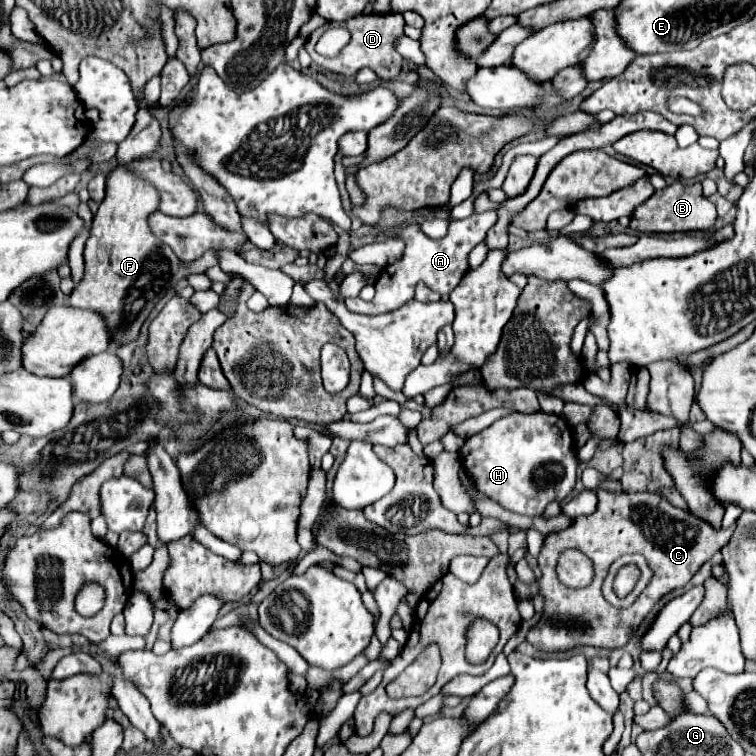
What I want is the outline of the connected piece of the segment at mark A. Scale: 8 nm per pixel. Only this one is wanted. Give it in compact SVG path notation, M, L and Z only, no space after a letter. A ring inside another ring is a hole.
M497 209L481 213L481 215L471 215L471 217L461 219L461 221L451 221L449 233L445 237L441 237L441 239L429 239L427 235L423 235L417 229L417 225L407 225L399 233L407 243L405 253L397 263L387 265L383 269L383 273L377 277L377 281L375 281L377 293L375 293L373 301L365 303L359 297L345 299L347 309L349 311L371 311L371 315L395 311L395 309L403 307L405 303L413 301L415 287L417 287L419 281L423 281L431 291L437 291L441 295L451 293L451 289L457 287L457 283L461 281L463 273L469 269L469 265L467 265L469 251L483 241L485 233L493 227L493 223L497 223Z

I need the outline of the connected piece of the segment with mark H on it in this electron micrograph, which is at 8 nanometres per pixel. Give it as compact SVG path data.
M509 413L501 419L497 419L493 425L483 429L481 433L469 437L459 449L461 465L473 479L477 479L477 489L503 505L509 511L527 515L527 517L537 517L543 513L543 509L557 501L565 501L565 497L571 493L575 479L577 479L577 453L573 451L573 433L569 423L553 413L531 413L531 415L521 415L521 413Z

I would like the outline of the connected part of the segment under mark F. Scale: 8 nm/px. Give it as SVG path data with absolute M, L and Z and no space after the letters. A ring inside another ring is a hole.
M145 97L139 101L137 121L133 125L133 131L125 141L117 147L117 167L109 173L107 179L107 195L103 203L99 205L97 215L93 217L91 225L91 237L85 243L85 273L83 279L75 285L71 291L67 303L77 309L89 309L99 313L105 319L109 337L111 337L111 351L119 345L131 343L137 339L141 325L149 317L151 309L159 301L161 293L165 293L167 287L173 287L175 281L185 279L189 273L203 273L205 269L217 265L215 253L207 251L197 261L185 263L177 259L177 255L171 251L171 247L163 245L147 225L147 219L153 211L157 211L159 195L157 191L137 179L135 175L127 173L123 169L123 163L129 163L133 159L151 155L159 149L159 137L161 129L157 119L147 109ZM115 313L115 317L113 317Z

